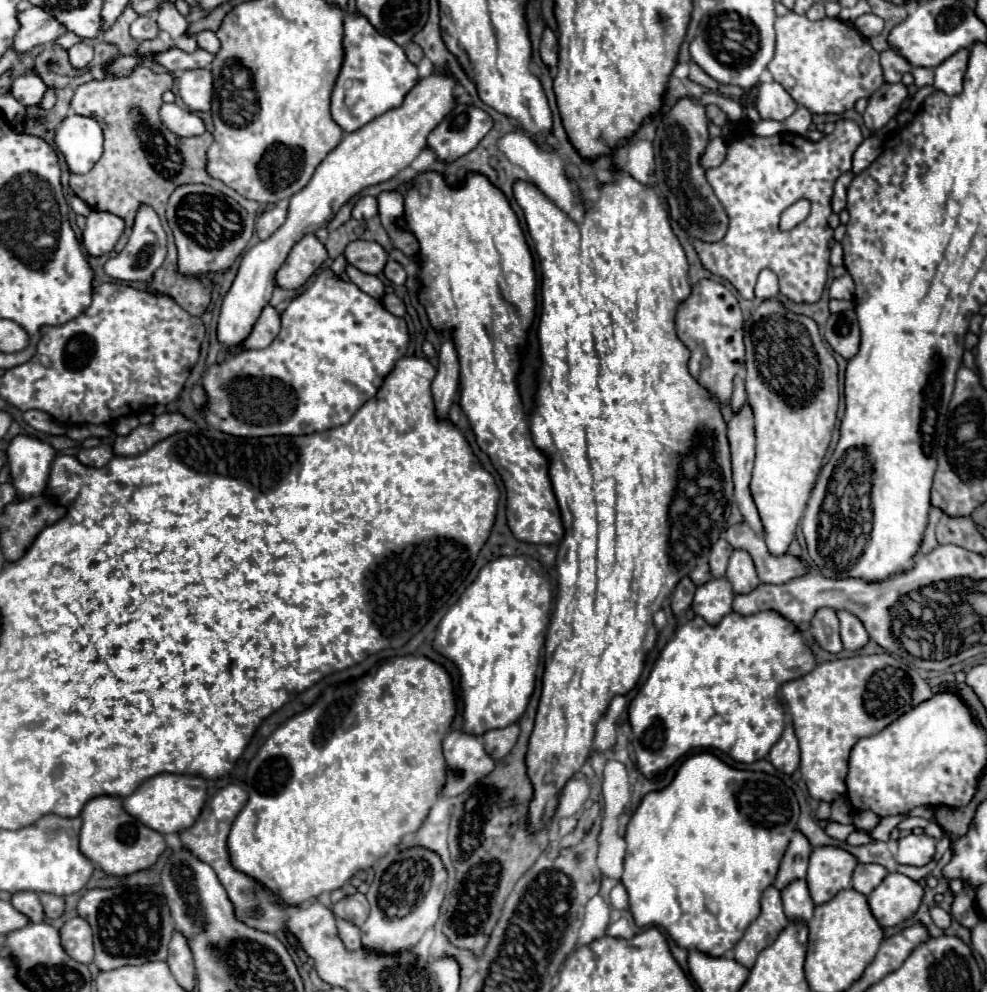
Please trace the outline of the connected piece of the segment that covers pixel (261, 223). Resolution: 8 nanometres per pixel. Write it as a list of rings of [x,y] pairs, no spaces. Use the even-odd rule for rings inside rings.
[[[276,204],[266,212],[262,212],[260,218],[256,220],[256,234],[260,236],[260,240],[270,238],[284,224],[286,214],[288,214],[288,208],[284,204]]]

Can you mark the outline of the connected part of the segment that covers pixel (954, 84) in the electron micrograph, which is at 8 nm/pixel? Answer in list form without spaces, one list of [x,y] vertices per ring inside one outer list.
[[[962,48],[956,54],[952,54],[950,58],[946,58],[940,66],[936,66],[934,86],[938,90],[946,92],[948,96],[962,92],[962,78],[964,78],[966,66],[968,66],[968,56],[970,56],[970,50]]]

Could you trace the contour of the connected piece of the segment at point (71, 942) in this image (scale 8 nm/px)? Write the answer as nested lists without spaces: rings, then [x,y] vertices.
[[[80,916],[68,920],[60,928],[60,936],[62,936],[62,948],[70,958],[74,958],[74,960],[78,960],[82,964],[92,962],[94,942],[92,942],[90,924],[86,920],[82,920]]]

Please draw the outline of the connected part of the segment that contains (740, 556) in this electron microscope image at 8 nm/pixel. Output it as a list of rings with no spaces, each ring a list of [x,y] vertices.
[[[746,550],[732,552],[730,562],[728,562],[728,570],[726,570],[726,578],[730,580],[736,594],[746,594],[760,584],[752,556]]]

